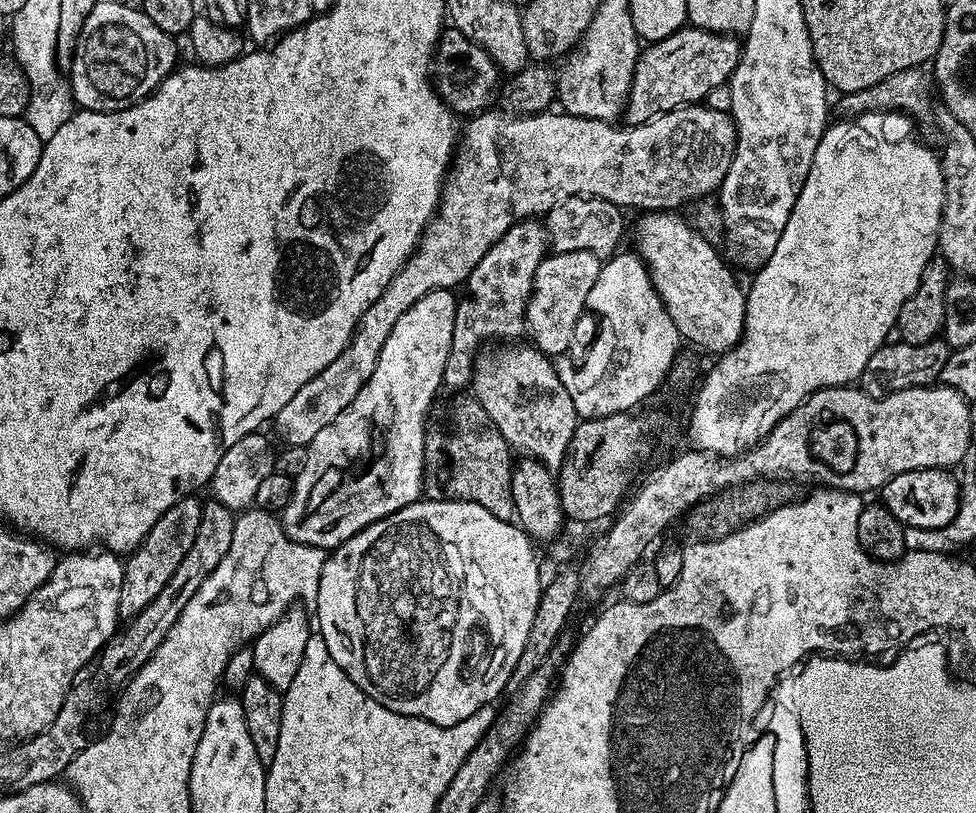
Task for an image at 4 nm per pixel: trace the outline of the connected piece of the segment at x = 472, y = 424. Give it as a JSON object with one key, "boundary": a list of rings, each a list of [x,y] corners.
{"boundary":[[[464,394],[461,400],[456,400],[452,404],[452,409],[448,412],[448,417],[444,420],[441,428],[425,431],[424,434],[424,491],[423,495],[429,500],[465,500],[466,502],[474,502],[478,506],[482,506],[486,510],[490,510],[490,514],[494,514],[494,518],[502,518],[503,520],[516,520],[516,507],[514,506],[514,494],[512,493],[512,469],[514,467],[514,452],[508,447],[506,438],[502,438],[502,434],[498,430],[498,426],[494,426],[494,422],[490,418],[490,414],[486,414],[484,407],[478,403],[475,395]]]}

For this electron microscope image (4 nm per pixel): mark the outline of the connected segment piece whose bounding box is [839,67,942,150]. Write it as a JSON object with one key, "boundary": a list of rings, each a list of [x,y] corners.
{"boundary":[[[923,67],[898,70],[898,74],[890,74],[890,78],[882,78],[882,82],[874,82],[874,86],[866,86],[866,90],[849,92],[841,95],[840,108],[845,117],[860,116],[864,112],[901,112],[912,119],[915,131],[929,148],[941,147],[942,133],[938,123],[938,112],[932,109],[932,90],[934,94],[934,76]]]}

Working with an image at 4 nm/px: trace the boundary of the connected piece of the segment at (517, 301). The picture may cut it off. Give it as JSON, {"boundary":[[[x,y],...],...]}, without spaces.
{"boundary":[[[539,219],[520,220],[474,266],[466,281],[468,293],[459,297],[454,318],[452,349],[446,358],[443,387],[467,389],[478,357],[487,340],[512,342],[515,336],[525,335],[528,300],[532,297],[534,274],[538,266],[549,255],[548,229]]]}

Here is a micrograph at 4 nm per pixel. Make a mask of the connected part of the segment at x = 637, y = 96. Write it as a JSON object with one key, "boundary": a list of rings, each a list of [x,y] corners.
{"boundary":[[[691,26],[678,29],[664,40],[649,43],[636,60],[634,78],[628,91],[627,123],[632,126],[644,124],[647,120],[655,120],[661,112],[704,102],[715,87],[731,81],[741,51],[741,41],[735,35]]]}

